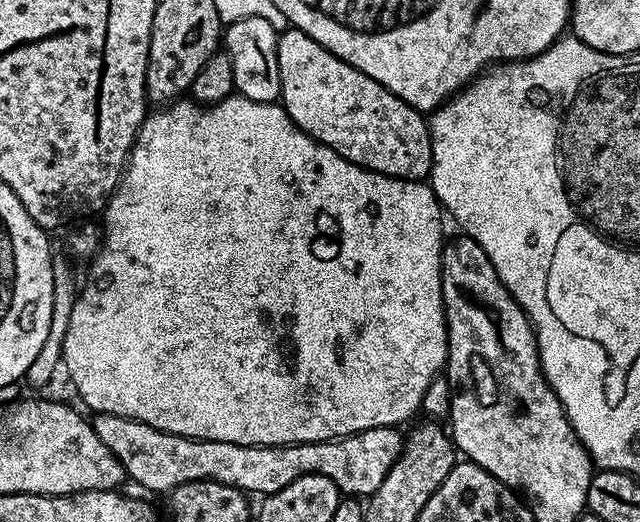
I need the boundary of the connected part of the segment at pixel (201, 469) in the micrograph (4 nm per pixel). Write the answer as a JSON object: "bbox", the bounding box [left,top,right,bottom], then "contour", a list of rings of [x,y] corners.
{"bbox":[90,413,405,496],"contour":[[[93,413],[90,418],[94,432],[106,448],[114,452],[114,456],[122,464],[125,475],[132,478],[140,486],[148,490],[164,490],[171,492],[177,486],[191,482],[218,482],[227,486],[237,486],[245,495],[260,494],[267,496],[286,488],[286,484],[294,484],[298,476],[317,474],[326,476],[326,480],[334,480],[334,484],[344,496],[371,496],[386,480],[386,472],[394,468],[398,456],[404,451],[405,435],[395,426],[375,426],[366,428],[357,434],[347,434],[344,438],[331,438],[325,442],[295,442],[289,446],[247,446],[246,444],[230,444],[226,440],[198,440],[178,436],[170,432],[162,432],[145,422],[117,414]]]}

